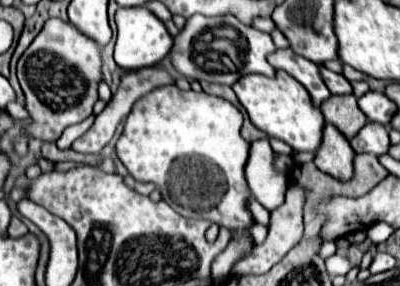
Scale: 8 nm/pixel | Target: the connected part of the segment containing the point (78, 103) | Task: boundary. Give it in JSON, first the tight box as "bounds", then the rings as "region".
{"bounds":[17,19,101,141],"region":[[[47,19],[41,33],[21,55],[17,63],[17,77],[31,119],[27,135],[57,141],[69,125],[81,123],[93,113],[93,105],[99,99],[97,85],[101,81],[101,47],[77,31],[71,23]]]}

